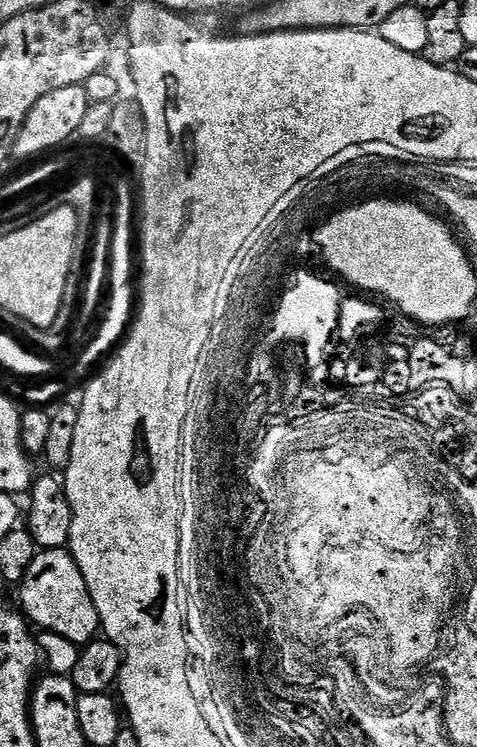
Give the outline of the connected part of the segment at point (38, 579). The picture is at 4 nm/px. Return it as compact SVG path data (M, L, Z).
M45 548L37 551L34 566L30 566L18 592L21 604L19 607L23 615L37 629L45 628L46 631L53 632L77 646L90 644L97 639L101 631L100 615L78 570L76 559L68 548Z

